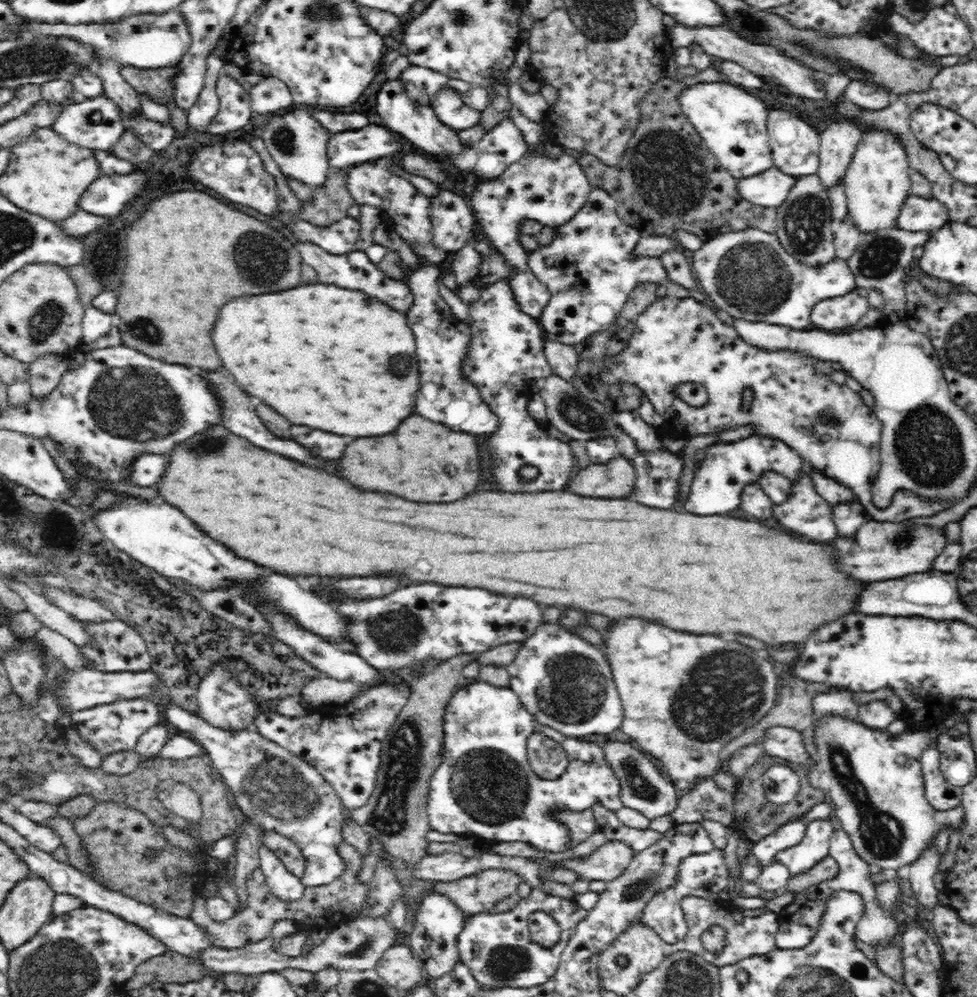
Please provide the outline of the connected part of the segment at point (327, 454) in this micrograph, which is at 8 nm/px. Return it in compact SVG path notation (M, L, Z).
M294 426L292 428L292 440L326 462L342 458L344 450L346 450L346 438L344 436L322 432L322 430L312 430L308 426Z

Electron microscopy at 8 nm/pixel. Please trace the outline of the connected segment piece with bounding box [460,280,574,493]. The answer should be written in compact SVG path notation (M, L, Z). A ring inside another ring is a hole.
M506 280L495 282L482 289L480 299L473 300L468 304L468 319L470 323L468 350L461 360L460 374L472 388L476 388L480 393L480 398L484 404L488 405L490 411L496 415L496 430L486 435L486 446L490 452L490 472L492 472L492 484L498 486L498 492L546 492L548 490L564 490L568 485L571 474L574 472L574 455L568 443L561 442L556 438L550 438L545 429L543 415L533 415L530 413L529 404L534 400L532 393L532 382L538 378L546 378L552 375L552 369L547 364L544 355L544 338L538 325L537 318L522 311L513 298L512 290L509 289ZM524 466L535 466L539 470L539 477L535 481L524 482L518 477L518 470Z

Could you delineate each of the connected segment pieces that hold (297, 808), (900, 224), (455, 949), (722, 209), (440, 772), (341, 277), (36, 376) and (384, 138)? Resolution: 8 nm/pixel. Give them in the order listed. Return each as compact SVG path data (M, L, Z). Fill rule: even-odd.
M168 702L164 708L168 722L171 722L185 735L189 735L204 749L211 759L213 768L221 775L228 790L233 793L237 808L245 816L255 818L264 831L278 830L280 834L292 836L292 841L299 844L305 860L305 871L301 876L304 886L324 886L338 880L346 872L347 863L337 854L337 844L343 842L342 822L347 818L346 811L340 804L340 799L328 782L317 772L313 766L304 762L304 759L286 751L278 744L260 735L255 728L244 730L224 730L208 724L204 718L194 715L190 711L175 703Z
M909 194L904 204L900 206L894 228L912 232L938 232L948 222L948 209L944 208L935 197L926 199Z
M434 892L427 894L422 901L419 913L415 914L415 925L410 934L410 948L416 958L423 962L426 972L434 977L448 974L456 963L459 962L459 934L463 932L467 918L472 914L466 914L450 899L442 897Z
M661 78L652 84L649 90L641 96L638 112L640 118L636 120L636 128L628 140L623 154L624 162L614 170L602 162L586 162L586 156L577 160L584 166L592 187L601 187L616 199L616 210L620 218L628 227L640 232L641 236L668 235L678 230L694 232L702 240L712 240L718 234L732 232L732 230L746 230L756 228L762 231L777 230L777 214L774 207L761 207L750 202L736 192L737 178L734 178L726 169L722 168L717 158L701 140L701 136L686 119L678 105L678 94L684 88L683 81L671 78Z
M471 680L469 682L463 681L461 687L450 697L447 709L444 710L443 732L444 752L442 752L442 756L439 757L442 758L442 762L440 762L440 766L438 766L438 769L434 772L432 780L430 780L430 792L428 793L427 813L429 825L432 830L437 830L442 834L457 834L460 835L460 837L466 837L467 839L475 838L484 841L491 840L494 841L495 844L521 841L533 846L538 852L552 852L552 854L558 854L558 852L564 852L575 846L572 846L571 838L568 836L569 828L565 824L562 824L562 822L552 819L552 815L548 813L548 810L550 810L552 806L555 806L555 808L568 808L570 810L575 810L576 812L586 810L586 808L591 809L592 805L596 802L610 810L614 810L615 812L623 807L623 802L620 800L620 782L609 768L604 757L603 748L600 748L598 744L592 744L592 742L580 742L580 740L576 740L576 738L568 738L568 736L562 735L562 733L552 729L550 726L545 726L543 723L540 723L540 720L536 719L536 716L532 715L531 711L528 711L527 708L524 707L519 694L516 694L516 691L512 690L510 686L496 687L488 684L488 682L478 680ZM532 734L544 734L545 736L548 736L551 740L558 742L566 752L569 760L568 768L566 772L564 772L559 778L556 778L556 780L543 780L534 773L534 770L532 770L527 754L528 738L530 738Z
M304 242L304 244L296 244L296 251L300 252L302 260L310 267L314 268L318 274L318 282L328 282L328 284L336 284L336 286L344 286L348 290L360 290L388 306L392 306L394 310L404 313L413 304L409 287L403 280L394 279L384 275L376 264L372 264L364 251L353 251L344 255L329 254L320 246Z
M44 355L30 364L31 393L34 399L47 397L69 370L69 363L58 355Z
M368 126L360 130L332 133L325 146L328 165L342 170L379 157L388 157L402 151L402 143L380 126Z

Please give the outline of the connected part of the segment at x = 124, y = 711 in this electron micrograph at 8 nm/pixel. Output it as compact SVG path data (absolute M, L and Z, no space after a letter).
M151 697L126 698L116 702L99 705L89 710L72 714L71 727L78 730L82 738L90 741L104 757L121 751L135 750L140 736L160 722L160 710Z

